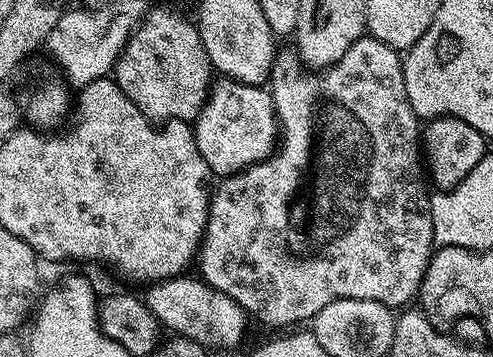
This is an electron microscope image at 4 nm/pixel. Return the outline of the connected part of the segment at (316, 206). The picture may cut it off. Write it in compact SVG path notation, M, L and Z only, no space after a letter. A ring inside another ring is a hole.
M370 35L361 36L346 54L332 67L323 72L306 69L295 51L281 51L277 55L275 63L272 65L271 74L268 79L268 88L272 93L272 104L276 111L276 122L282 142L278 144L277 150L266 160L258 164L251 165L242 172L237 172L234 176L225 176L215 185L208 201L208 221L204 227L204 236L200 240L200 250L198 253L198 268L200 264L199 279L208 284L214 291L226 294L238 306L244 308L247 315L254 321L261 320L264 324L269 324L276 330L284 330L287 324L300 326L303 322L311 321L312 317L335 300L342 298L358 298L359 300L373 300L384 305L385 309L399 309L407 305L408 299L415 297L420 291L420 284L424 280L424 271L428 268L428 257L434 251L435 240L433 238L433 216L431 209L431 197L426 192L426 186L422 178L424 166L422 163L422 124L421 121L412 113L409 99L406 98L406 84L404 78L404 61L401 53L395 48L386 46L378 42ZM308 174L314 178L316 192L312 202L312 219L305 223L308 236L304 232L292 232L292 236L276 236L276 232L285 232L294 223L294 217L286 212L293 202L296 192L300 189Z

